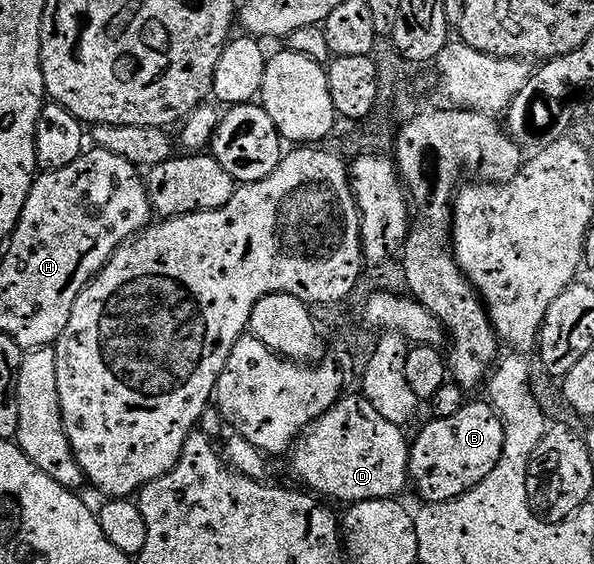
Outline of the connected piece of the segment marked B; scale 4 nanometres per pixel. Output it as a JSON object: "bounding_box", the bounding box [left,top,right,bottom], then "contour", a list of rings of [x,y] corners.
{"bounding_box":[409,400,504,503],"contour":[[[488,400],[473,401],[450,417],[433,421],[412,442],[409,476],[425,503],[448,503],[483,483],[503,455],[504,425]]]}

